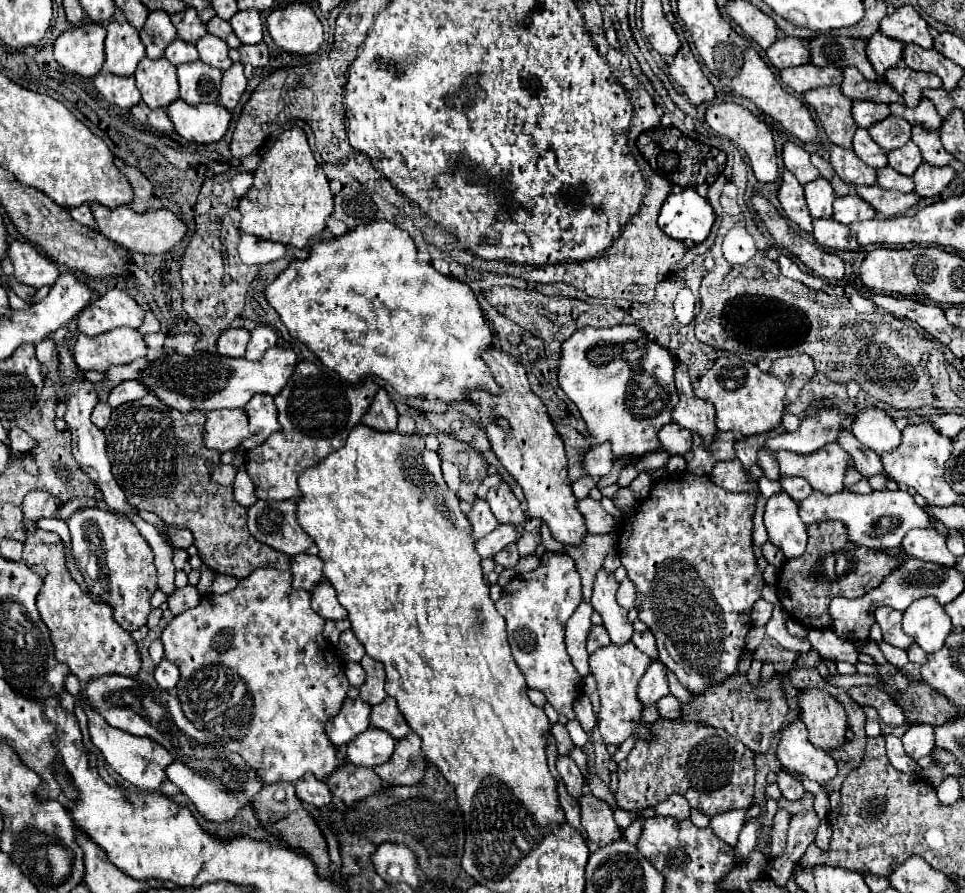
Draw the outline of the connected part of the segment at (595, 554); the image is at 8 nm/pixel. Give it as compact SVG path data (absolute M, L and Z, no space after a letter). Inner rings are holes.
M587 533L581 545L565 545L563 549L577 563L579 575L583 579L583 601L591 601L595 571L599 571L607 553L617 553L617 537L613 533L611 535L589 535Z

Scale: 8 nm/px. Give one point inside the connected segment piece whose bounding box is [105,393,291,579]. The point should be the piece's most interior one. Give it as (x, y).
(163, 467)

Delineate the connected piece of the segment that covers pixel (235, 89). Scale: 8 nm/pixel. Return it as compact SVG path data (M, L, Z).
M233 63L225 73L223 73L223 85L221 85L221 95L219 101L225 105L227 111L233 111L245 93L247 87L247 77L243 75L243 65Z

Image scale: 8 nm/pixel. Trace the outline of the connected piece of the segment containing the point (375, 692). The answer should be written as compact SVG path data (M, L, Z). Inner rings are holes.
M365 655L365 657L361 659L361 665L363 665L365 673L367 673L367 679L365 679L365 683L361 685L361 689L359 689L359 691L361 691L359 697L361 697L365 703L369 703L369 705L377 705L377 703L381 703L381 701L387 697L387 693L385 693L385 689L383 689L383 685L385 685L383 665L381 665L379 661L371 659L369 655Z

